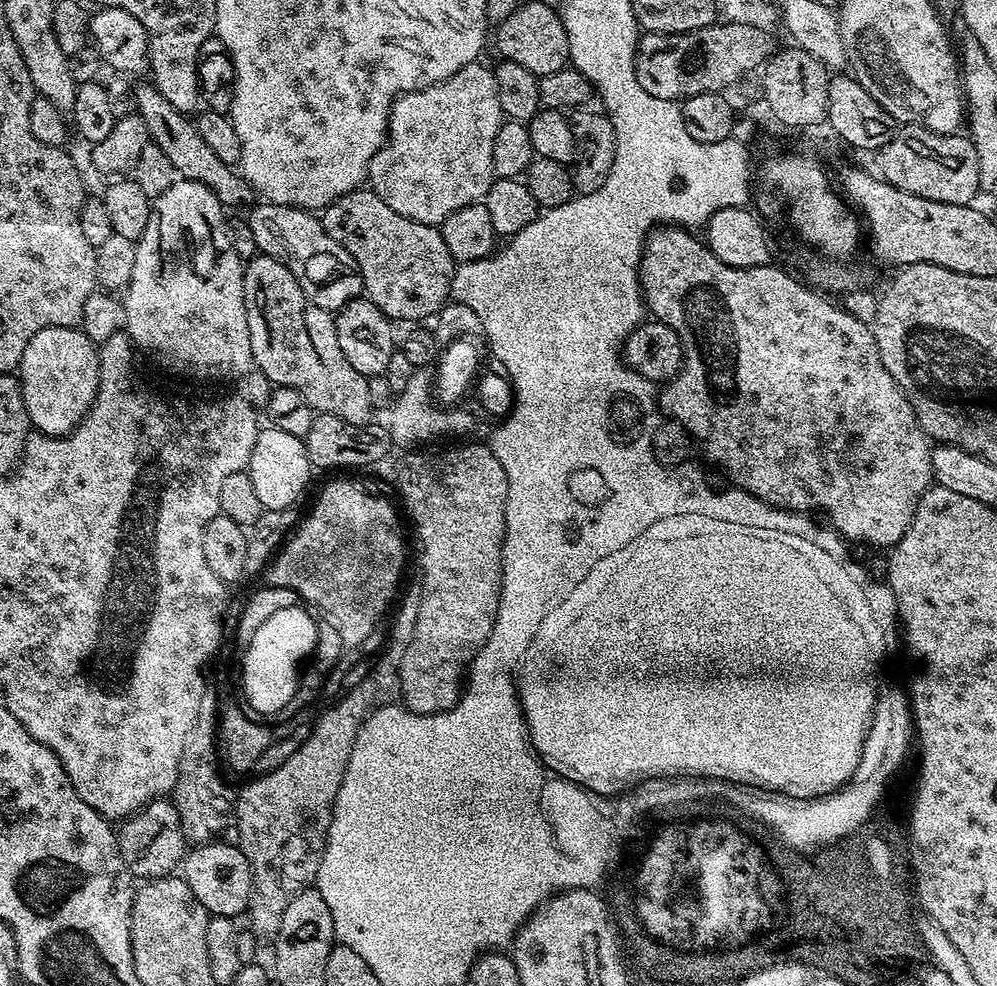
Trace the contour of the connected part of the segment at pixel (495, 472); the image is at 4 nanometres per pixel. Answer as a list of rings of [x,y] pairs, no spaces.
[[[466,442],[457,443],[460,444],[457,448],[444,448],[441,452],[409,451],[396,476],[404,508],[412,515],[412,524],[421,544],[418,626],[414,626],[414,638],[410,638],[406,654],[400,660],[398,696],[403,707],[419,716],[448,712],[460,700],[462,681],[471,662],[490,638],[490,630],[494,630],[500,605],[500,587],[504,581],[504,507],[508,497],[506,470],[502,470],[502,462],[498,462],[487,443],[462,443]]]

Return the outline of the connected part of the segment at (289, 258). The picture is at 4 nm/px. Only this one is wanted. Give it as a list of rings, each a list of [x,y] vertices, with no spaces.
[[[267,202],[257,205],[246,216],[246,222],[254,234],[257,253],[285,264],[314,306],[335,314],[364,292],[362,274],[354,258],[350,258],[350,254],[335,238],[326,234],[324,221],[319,215],[307,208],[291,208]]]

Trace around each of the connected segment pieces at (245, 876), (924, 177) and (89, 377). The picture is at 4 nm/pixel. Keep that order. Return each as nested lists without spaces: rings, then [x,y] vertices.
[[[216,843],[197,844],[185,855],[182,861],[183,878],[190,890],[194,890],[194,898],[198,898],[212,916],[243,917],[254,895],[250,862],[246,862],[242,850],[235,843]]]
[[[903,125],[897,129],[890,140],[873,153],[873,169],[881,179],[906,193],[917,194],[931,201],[946,202],[947,205],[971,205],[981,185],[979,180],[979,161],[971,137],[961,133],[938,134],[916,125]]]
[[[79,327],[38,330],[26,346],[18,369],[31,427],[45,436],[68,436],[92,409],[100,385],[100,353]]]

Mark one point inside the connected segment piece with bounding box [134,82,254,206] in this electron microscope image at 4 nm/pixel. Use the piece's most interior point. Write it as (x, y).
(193, 159)

